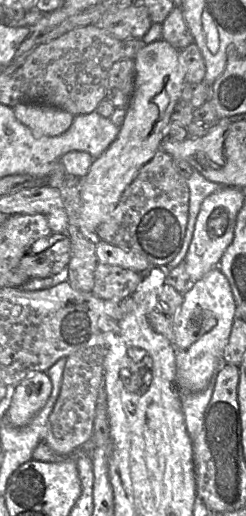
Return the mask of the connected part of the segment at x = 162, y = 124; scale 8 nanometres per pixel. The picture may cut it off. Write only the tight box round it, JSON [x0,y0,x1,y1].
[80,39,185,244]

